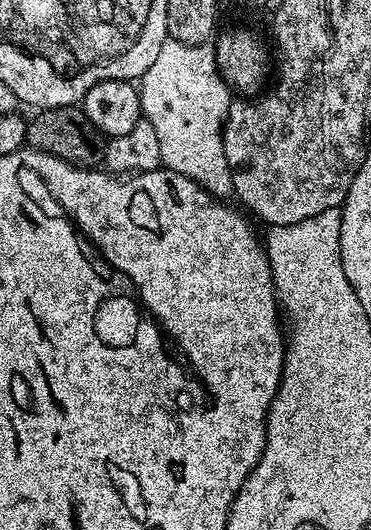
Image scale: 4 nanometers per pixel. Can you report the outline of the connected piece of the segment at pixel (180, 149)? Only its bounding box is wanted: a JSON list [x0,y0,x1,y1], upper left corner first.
[140,39,232,197]

